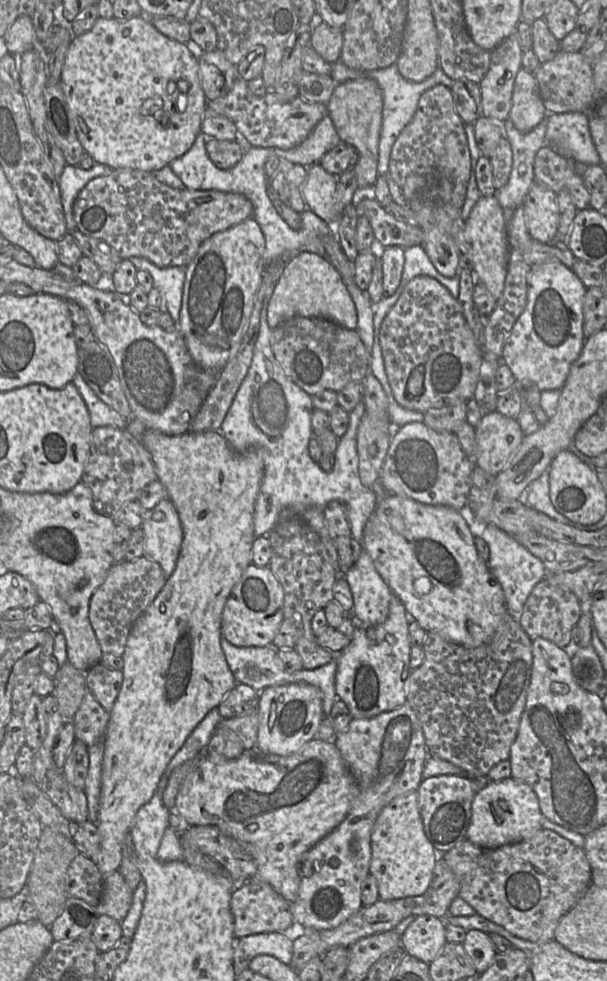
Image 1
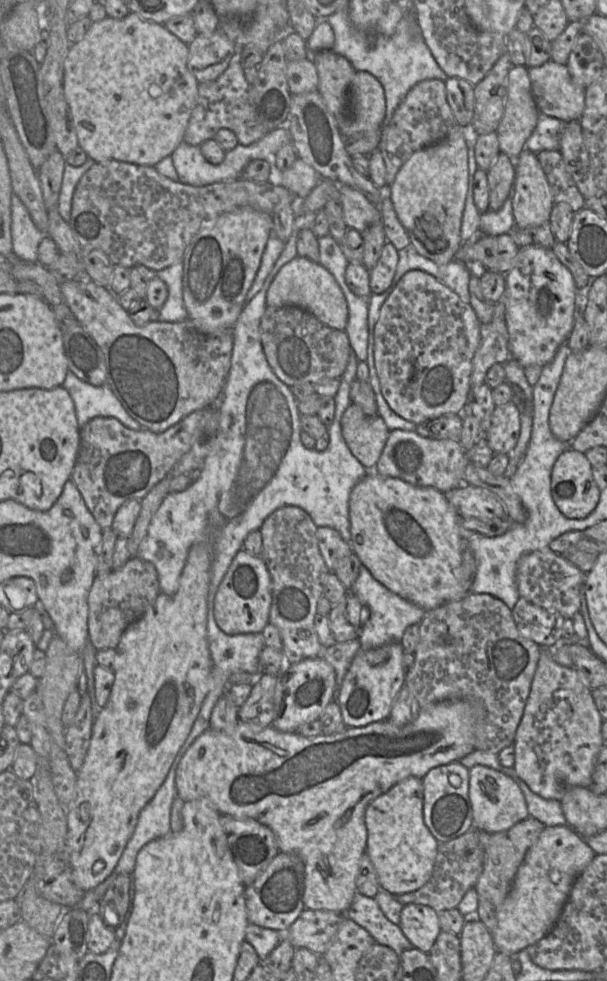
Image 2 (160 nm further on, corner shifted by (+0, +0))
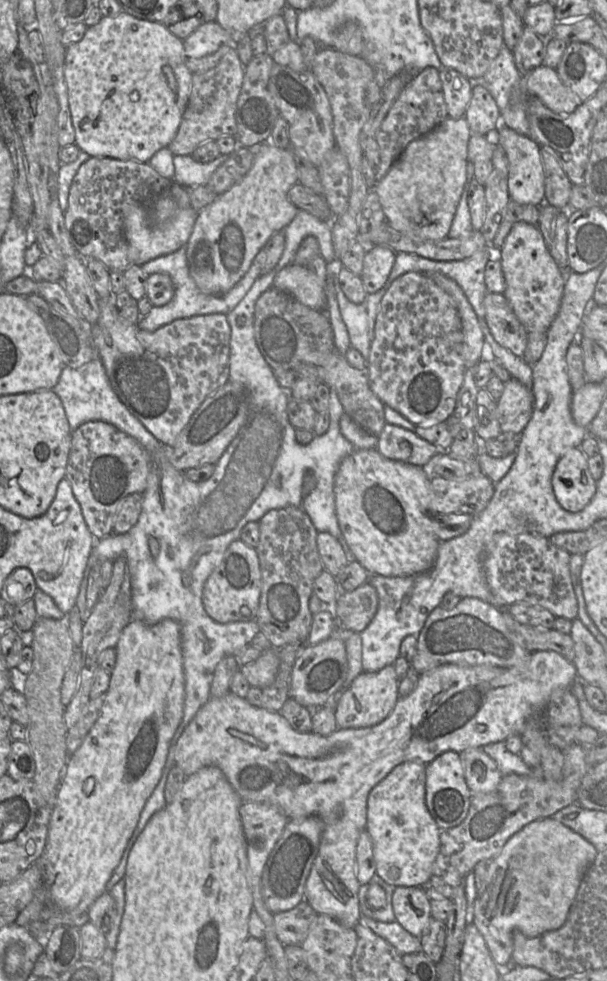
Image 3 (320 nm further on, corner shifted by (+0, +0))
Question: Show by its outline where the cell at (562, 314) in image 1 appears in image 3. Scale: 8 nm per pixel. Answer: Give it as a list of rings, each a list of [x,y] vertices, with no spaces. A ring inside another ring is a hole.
[[[514,224],[503,246],[497,251],[505,278],[504,296],[527,333],[546,333],[558,314],[566,272],[557,265],[538,226]]]

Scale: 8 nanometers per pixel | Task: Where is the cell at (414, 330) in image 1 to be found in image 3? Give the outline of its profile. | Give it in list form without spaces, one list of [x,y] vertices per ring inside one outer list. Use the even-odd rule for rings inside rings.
[[[409,272],[396,278],[382,297],[367,359],[369,386],[374,394],[415,426],[444,422],[454,411],[463,383],[466,364],[463,358],[462,321],[453,299],[427,275]]]

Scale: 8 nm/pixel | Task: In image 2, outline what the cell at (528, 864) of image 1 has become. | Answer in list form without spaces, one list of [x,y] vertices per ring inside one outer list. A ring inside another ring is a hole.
[[[528,817],[499,833],[478,832],[480,845],[484,853],[483,870],[475,884],[479,898],[488,900],[495,908],[501,906],[507,897],[519,866],[525,858],[527,851],[537,841],[546,825],[539,820]]]

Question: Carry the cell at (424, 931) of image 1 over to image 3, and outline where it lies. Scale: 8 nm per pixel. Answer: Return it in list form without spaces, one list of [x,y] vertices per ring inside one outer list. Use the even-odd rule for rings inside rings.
[[[395,887],[392,907],[396,921],[420,938],[431,916],[430,897],[422,887]]]

